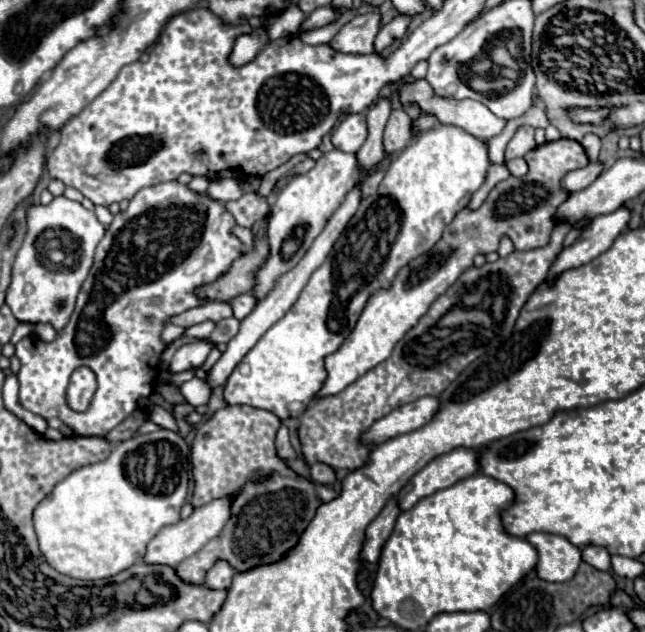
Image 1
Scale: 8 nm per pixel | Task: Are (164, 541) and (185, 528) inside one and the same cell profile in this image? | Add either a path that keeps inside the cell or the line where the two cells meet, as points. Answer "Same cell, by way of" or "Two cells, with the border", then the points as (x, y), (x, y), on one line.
Same cell, by way of (174, 535)

